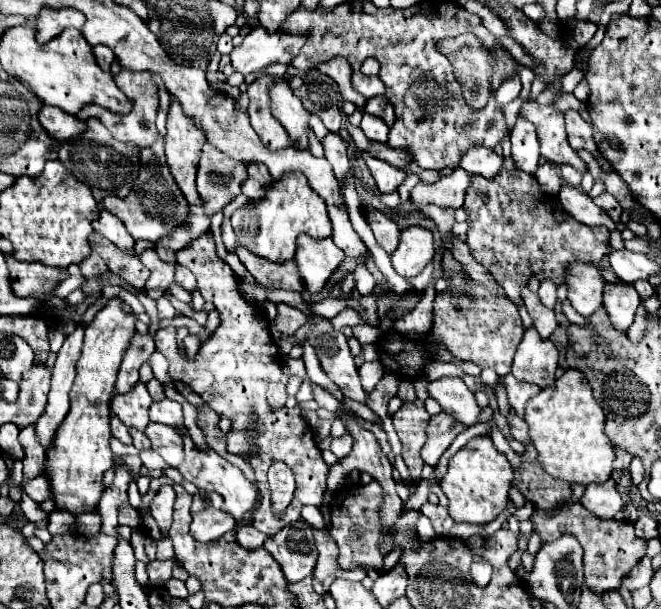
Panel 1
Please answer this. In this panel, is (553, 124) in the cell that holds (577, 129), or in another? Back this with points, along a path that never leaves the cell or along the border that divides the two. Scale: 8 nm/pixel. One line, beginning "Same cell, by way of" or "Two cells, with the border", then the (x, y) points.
Two cells, with the border (564, 115), (563, 118), (565, 119), (565, 128), (567, 131), (568, 143), (570, 144), (570, 147), (574, 149), (574, 151), (581, 153)

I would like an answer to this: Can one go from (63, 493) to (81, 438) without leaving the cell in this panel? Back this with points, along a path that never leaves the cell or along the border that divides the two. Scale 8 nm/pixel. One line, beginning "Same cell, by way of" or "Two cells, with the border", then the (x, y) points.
Same cell, by way of (72, 467)

